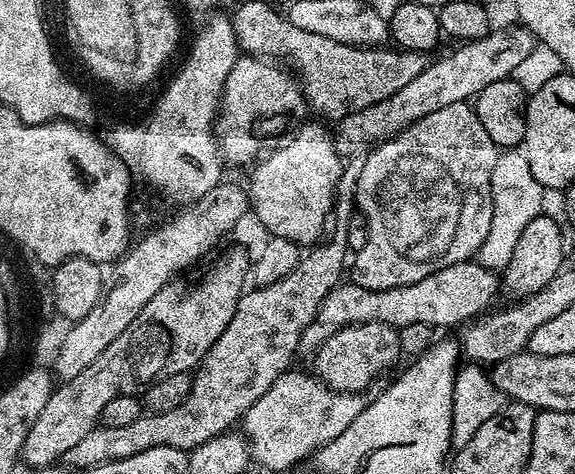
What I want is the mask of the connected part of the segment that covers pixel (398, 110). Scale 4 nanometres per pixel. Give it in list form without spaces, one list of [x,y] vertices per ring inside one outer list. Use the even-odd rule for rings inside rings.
[[[517,25],[502,30],[491,30],[478,40],[463,42],[455,46],[451,55],[444,59],[436,59],[420,77],[404,89],[397,90],[384,101],[372,105],[368,109],[360,109],[351,115],[345,115],[337,124],[338,132],[333,132],[334,147],[343,157],[354,157],[359,154],[361,147],[369,148],[386,142],[399,135],[405,127],[410,127],[416,121],[428,117],[428,113],[436,113],[436,109],[444,109],[453,103],[465,103],[473,100],[492,81],[500,81],[513,76],[518,65],[536,48],[536,36],[527,27]]]

